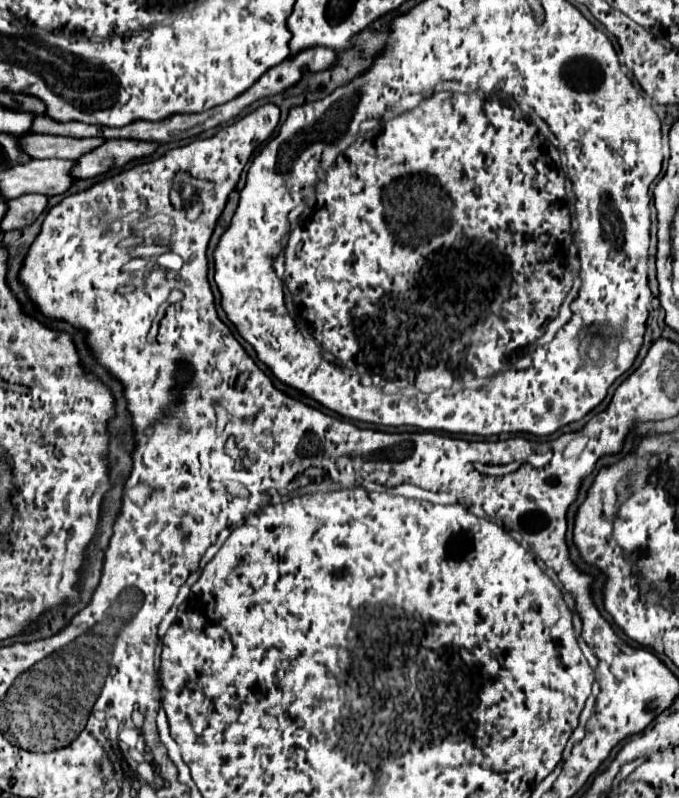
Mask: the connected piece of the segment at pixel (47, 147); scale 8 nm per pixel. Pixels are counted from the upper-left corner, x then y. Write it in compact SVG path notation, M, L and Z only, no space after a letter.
M25 134L21 138L21 150L29 154L29 158L63 158L77 160L79 156L73 152L89 152L95 146L103 144L103 138L63 138L63 136L37 136Z

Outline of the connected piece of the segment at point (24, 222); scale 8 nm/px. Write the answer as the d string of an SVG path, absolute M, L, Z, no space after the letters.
M23 194L9 200L9 210L1 220L1 230L15 230L29 226L47 208L47 196L43 194Z

